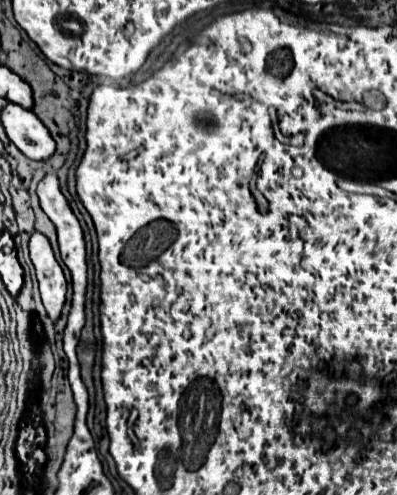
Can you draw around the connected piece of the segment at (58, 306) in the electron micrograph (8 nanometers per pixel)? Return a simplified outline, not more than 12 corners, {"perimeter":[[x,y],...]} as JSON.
{"perimeter":[[42,233],[28,247],[36,267],[42,303],[58,321],[66,301],[66,281]]}

